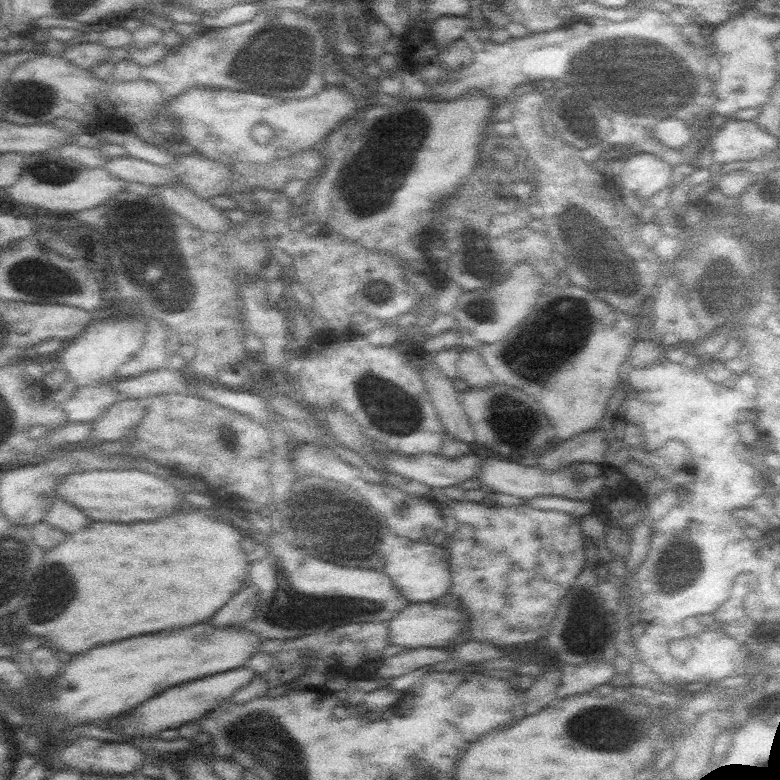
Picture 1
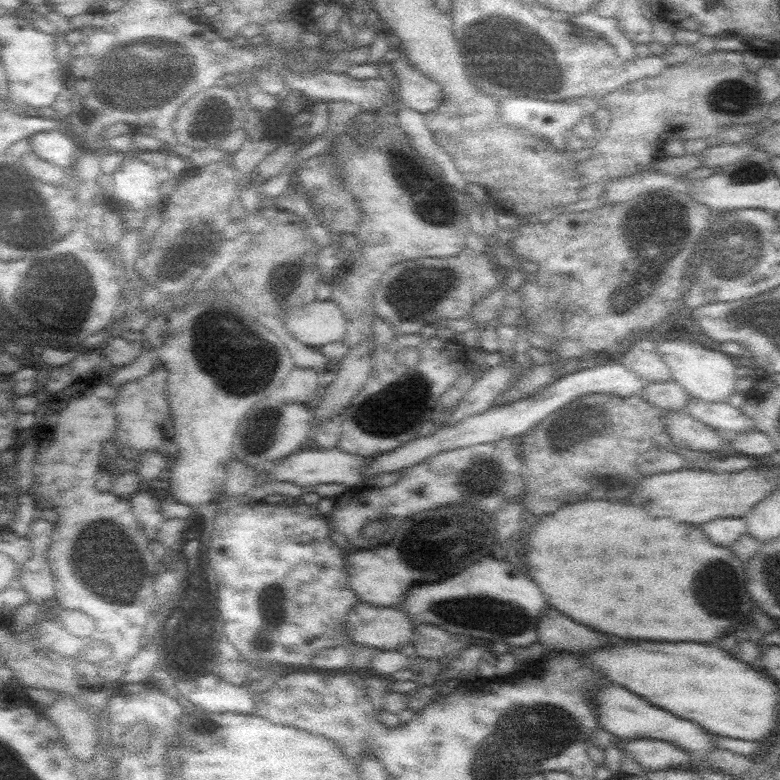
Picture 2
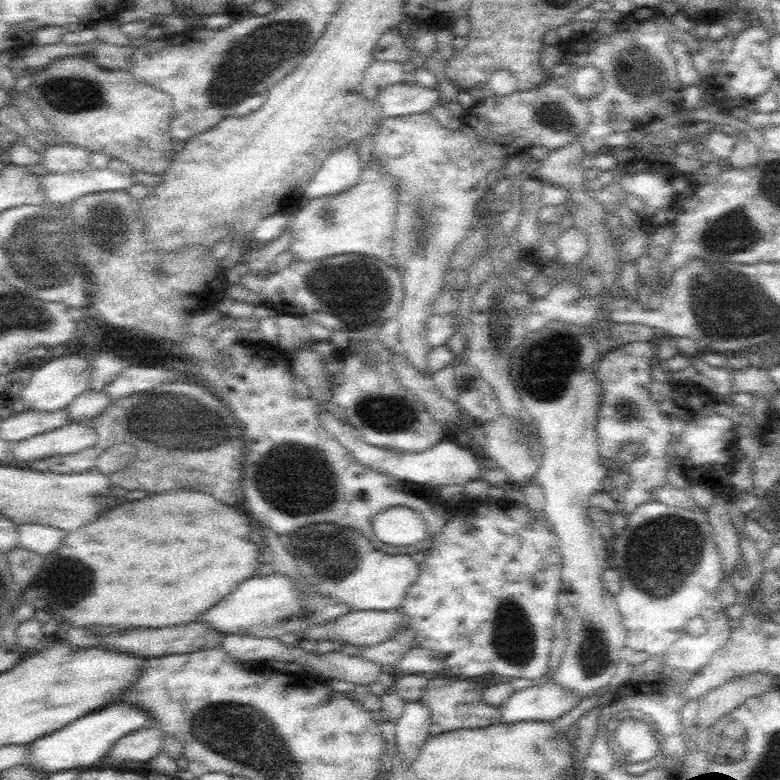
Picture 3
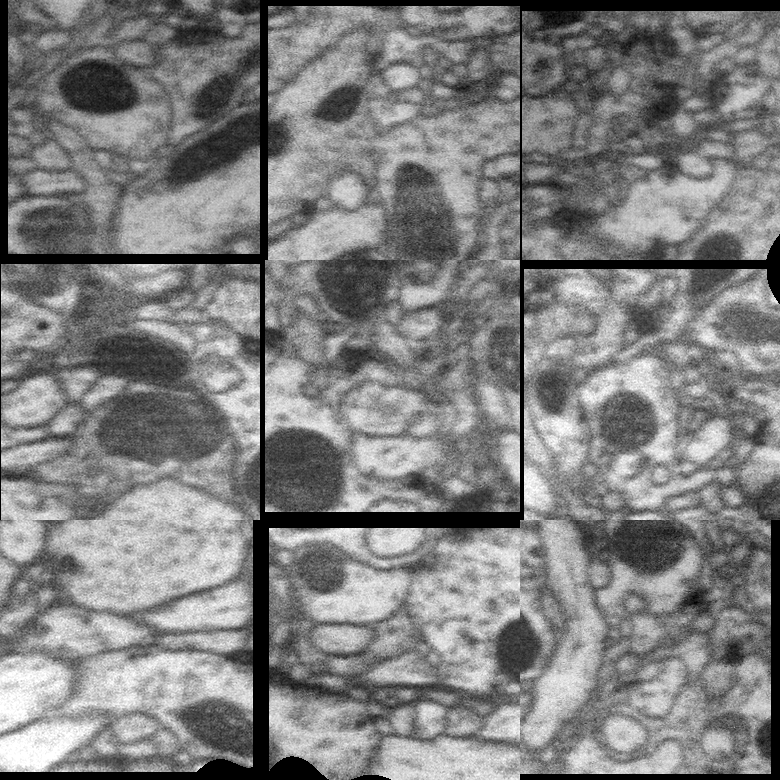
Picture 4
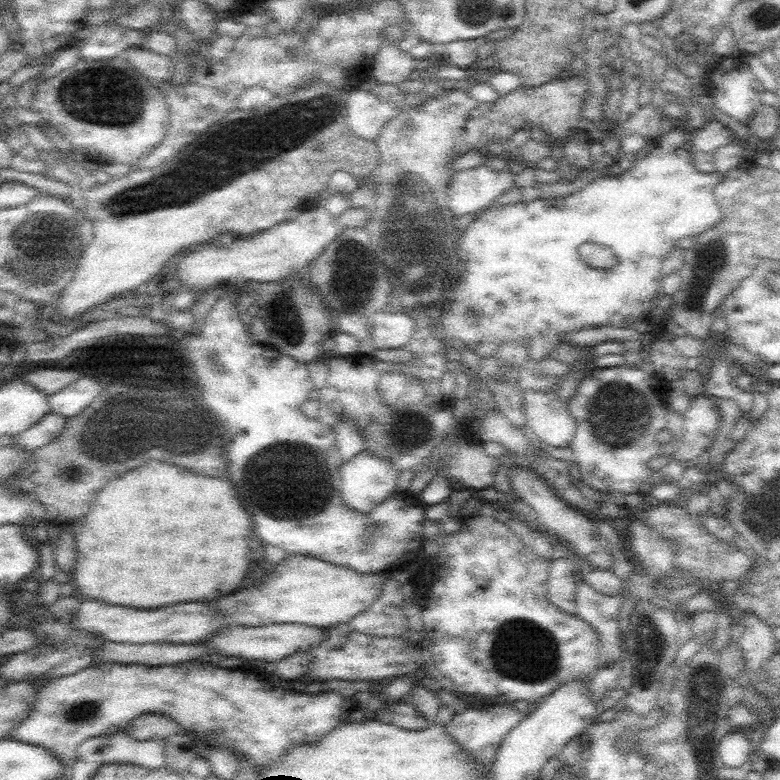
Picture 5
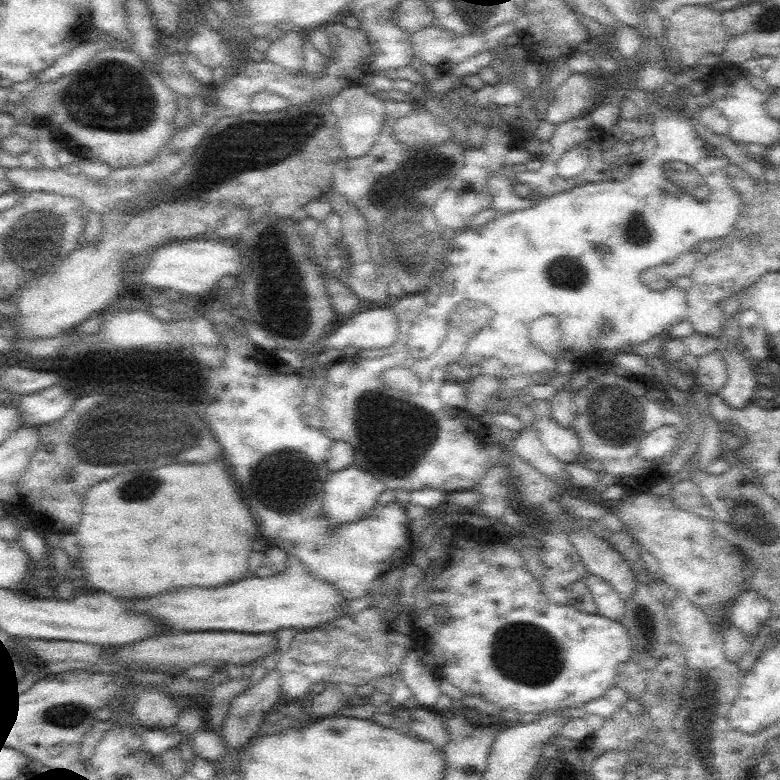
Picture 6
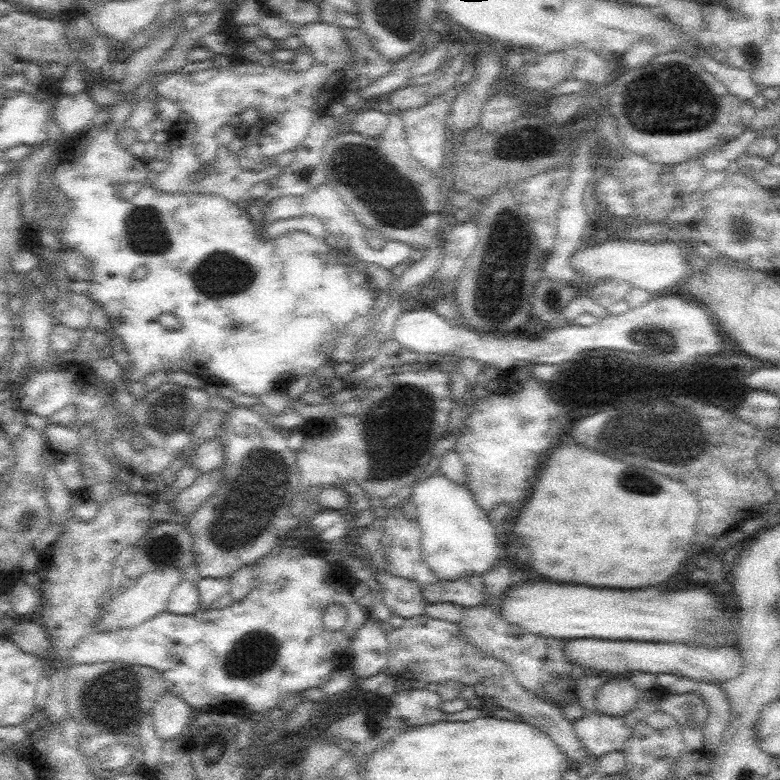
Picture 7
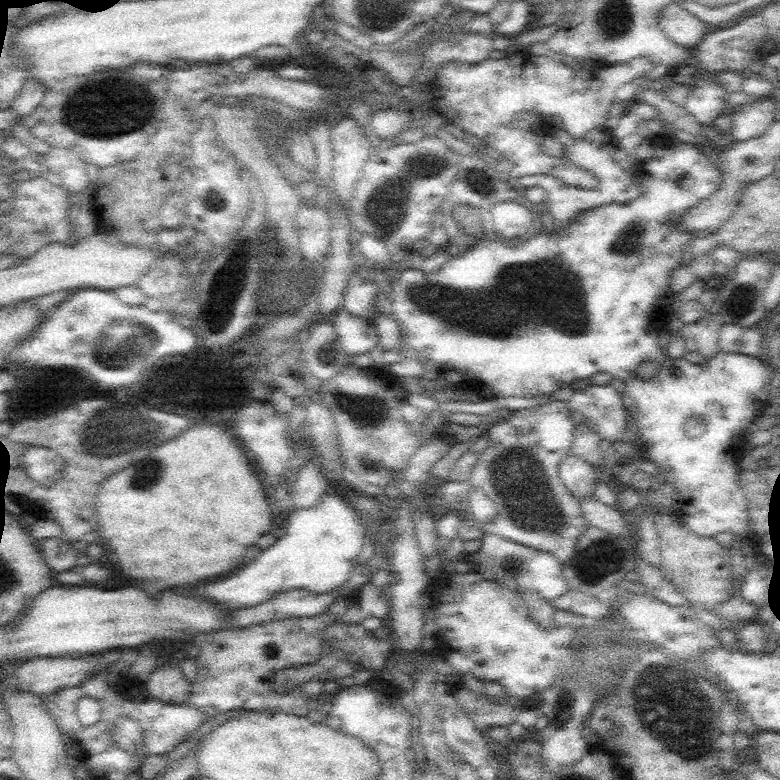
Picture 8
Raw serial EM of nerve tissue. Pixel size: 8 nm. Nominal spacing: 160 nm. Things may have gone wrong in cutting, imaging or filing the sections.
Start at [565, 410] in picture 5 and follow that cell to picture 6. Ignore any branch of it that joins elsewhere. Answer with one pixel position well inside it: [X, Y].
[566, 444]

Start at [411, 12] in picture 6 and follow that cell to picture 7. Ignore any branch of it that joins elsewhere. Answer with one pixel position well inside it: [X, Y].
[339, 11]

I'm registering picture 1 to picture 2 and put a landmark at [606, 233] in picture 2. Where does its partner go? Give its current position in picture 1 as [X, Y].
[173, 233]

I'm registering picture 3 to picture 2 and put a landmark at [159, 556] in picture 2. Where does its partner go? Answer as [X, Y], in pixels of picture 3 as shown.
[620, 556]

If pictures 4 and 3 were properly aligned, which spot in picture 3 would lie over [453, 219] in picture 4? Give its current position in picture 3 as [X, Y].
[446, 213]

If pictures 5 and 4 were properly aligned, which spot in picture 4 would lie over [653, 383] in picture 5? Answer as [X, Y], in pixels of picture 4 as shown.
[657, 392]

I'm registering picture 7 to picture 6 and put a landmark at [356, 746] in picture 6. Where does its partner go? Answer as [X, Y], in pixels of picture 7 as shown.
[423, 746]

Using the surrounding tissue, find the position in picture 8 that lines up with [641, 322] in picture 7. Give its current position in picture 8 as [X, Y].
[138, 322]

